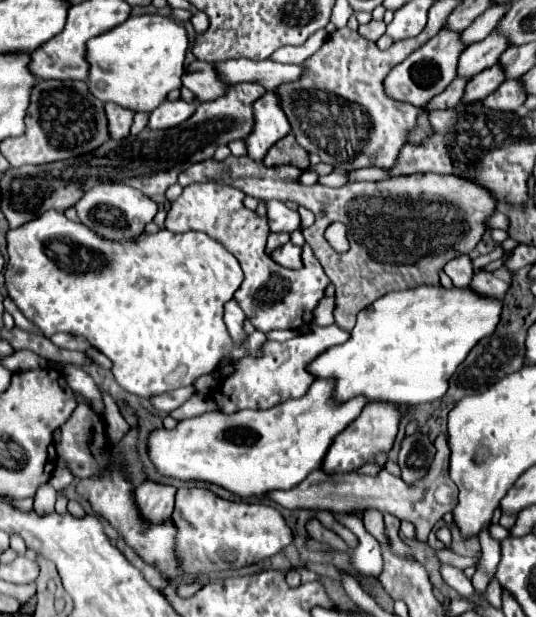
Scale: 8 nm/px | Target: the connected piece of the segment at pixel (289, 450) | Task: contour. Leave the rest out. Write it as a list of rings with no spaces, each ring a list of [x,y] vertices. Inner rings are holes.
[[[318,379],[318,381],[314,381],[314,383],[310,385],[310,389],[306,391],[304,397],[300,397],[300,399],[288,399],[288,401],[284,401],[284,403],[280,403],[280,405],[276,405],[276,407],[272,407],[272,409],[268,409],[268,411],[236,411],[236,413],[232,413],[232,415],[226,415],[226,413],[204,413],[204,415],[198,415],[198,417],[190,417],[190,419],[180,421],[174,429],[164,429],[164,427],[154,429],[154,431],[150,433],[150,437],[148,437],[148,457],[150,457],[150,461],[154,463],[156,471],[158,471],[160,475],[164,475],[164,477],[172,477],[172,479],[178,479],[178,481],[204,481],[204,483],[214,483],[214,485],[218,485],[218,487],[222,487],[222,489],[226,489],[226,491],[230,491],[230,493],[234,493],[234,495],[238,495],[238,497],[262,495],[262,493],[274,491],[274,489],[290,489],[290,487],[298,485],[300,481],[304,481],[308,473],[312,473],[312,471],[316,471],[316,469],[320,467],[320,463],[322,463],[322,459],[324,459],[324,455],[326,455],[326,451],[328,451],[332,439],[334,439],[344,427],[348,427],[348,425],[360,415],[362,407],[366,405],[366,401],[364,401],[362,397],[350,399],[348,403],[334,403],[334,401],[330,401],[332,387],[334,387],[332,381],[322,381],[322,379]]]

